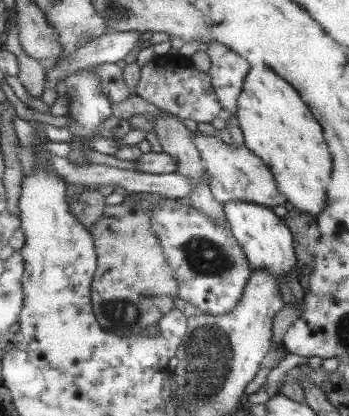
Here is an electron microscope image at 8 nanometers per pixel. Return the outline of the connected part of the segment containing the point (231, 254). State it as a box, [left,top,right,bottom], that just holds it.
[132,192,253,315]

